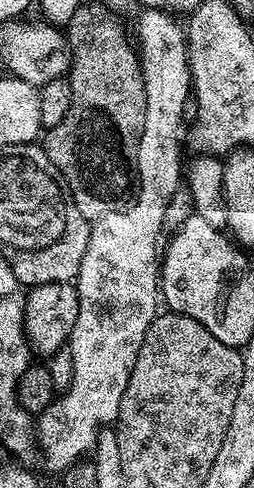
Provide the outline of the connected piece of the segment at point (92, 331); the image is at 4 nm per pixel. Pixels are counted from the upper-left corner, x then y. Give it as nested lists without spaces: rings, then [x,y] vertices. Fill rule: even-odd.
[[[146,94],[146,114],[149,115],[149,130],[143,128],[142,139],[139,140],[138,150],[138,176],[140,178],[140,187],[136,193],[136,197],[132,201],[132,205],[123,210],[113,211],[110,214],[105,214],[96,219],[92,223],[89,232],[89,243],[87,244],[87,252],[83,256],[83,264],[81,270],[77,273],[75,285],[77,287],[77,296],[79,298],[79,316],[75,320],[73,333],[69,335],[67,347],[74,362],[74,378],[71,380],[69,389],[64,391],[60,396],[54,397],[52,402],[44,411],[36,415],[35,418],[35,441],[39,447],[40,457],[45,458],[45,466],[49,470],[57,470],[64,472],[69,469],[72,464],[78,460],[84,459],[86,455],[94,449],[96,444],[97,432],[106,424],[113,424],[118,421],[121,413],[121,401],[123,400],[123,392],[129,383],[129,377],[133,371],[135,360],[139,356],[139,348],[145,339],[145,333],[149,330],[150,324],[159,313],[159,246],[157,250],[157,233],[166,225],[165,210],[169,206],[169,200],[175,190],[180,185],[180,178],[183,178],[183,164],[181,168],[181,146],[177,140],[177,133],[181,130],[181,117],[187,113],[187,106],[181,102],[181,94]]]

